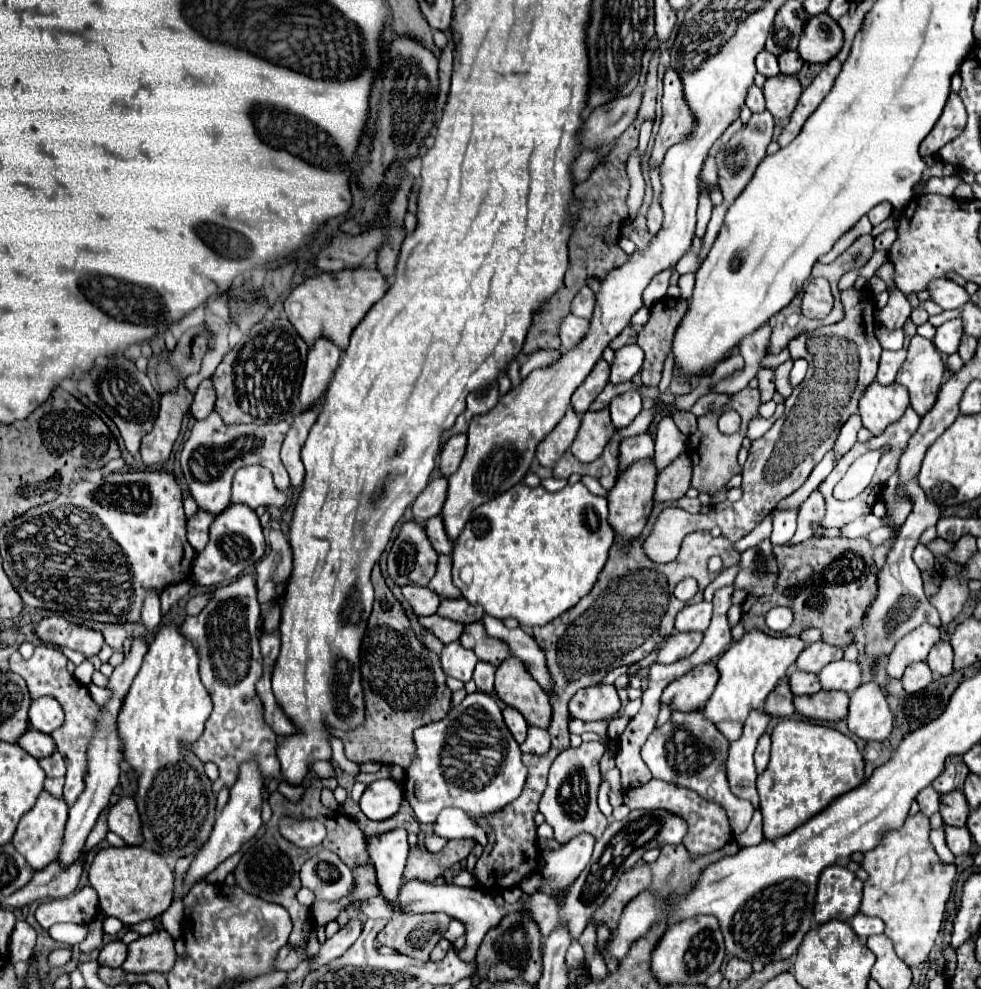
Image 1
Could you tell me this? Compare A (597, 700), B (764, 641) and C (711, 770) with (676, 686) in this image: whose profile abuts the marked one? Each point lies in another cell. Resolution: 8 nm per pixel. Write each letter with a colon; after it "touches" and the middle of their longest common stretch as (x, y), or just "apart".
A: apart
B: touches (715, 685)
C: touches (686, 712)

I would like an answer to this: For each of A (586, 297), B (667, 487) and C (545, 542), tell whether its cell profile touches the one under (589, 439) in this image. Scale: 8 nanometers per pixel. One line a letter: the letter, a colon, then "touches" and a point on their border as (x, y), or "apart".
A: apart
B: apart
C: apart

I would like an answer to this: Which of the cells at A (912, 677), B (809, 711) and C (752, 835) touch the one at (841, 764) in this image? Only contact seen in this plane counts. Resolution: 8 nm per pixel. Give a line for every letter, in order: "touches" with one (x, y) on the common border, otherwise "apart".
A: apart
B: touches (810, 720)
C: touches (762, 821)

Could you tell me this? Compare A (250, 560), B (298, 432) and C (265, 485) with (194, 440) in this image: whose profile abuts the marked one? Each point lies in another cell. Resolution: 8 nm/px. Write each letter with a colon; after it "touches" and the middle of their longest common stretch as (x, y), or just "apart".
A: touches (224, 508)
B: touches (280, 455)
C: touches (261, 466)

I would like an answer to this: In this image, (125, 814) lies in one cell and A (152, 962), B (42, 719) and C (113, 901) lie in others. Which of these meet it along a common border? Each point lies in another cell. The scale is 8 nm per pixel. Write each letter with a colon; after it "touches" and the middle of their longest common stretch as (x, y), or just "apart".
A: apart
B: apart
C: touches (132, 845)

